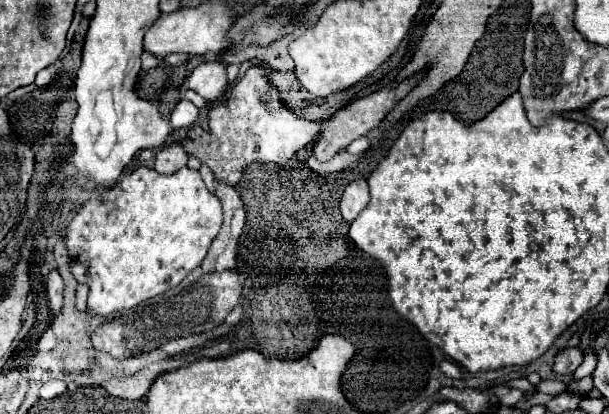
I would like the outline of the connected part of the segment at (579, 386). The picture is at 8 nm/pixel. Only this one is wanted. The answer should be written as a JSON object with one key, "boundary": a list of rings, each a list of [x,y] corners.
{"boundary":[[[592,375],[585,376],[581,380],[575,380],[569,384],[567,392],[573,392],[573,394],[587,394],[589,390],[593,388],[593,378]]]}

